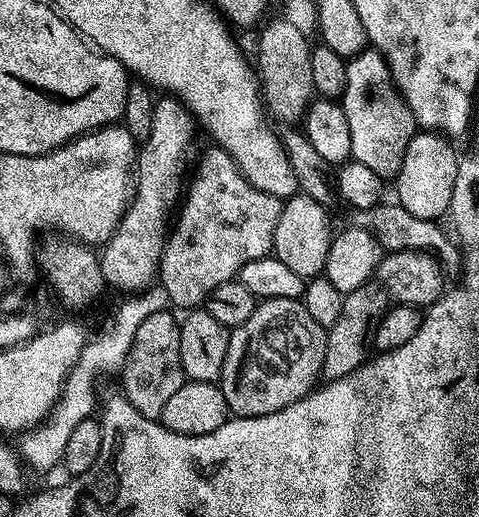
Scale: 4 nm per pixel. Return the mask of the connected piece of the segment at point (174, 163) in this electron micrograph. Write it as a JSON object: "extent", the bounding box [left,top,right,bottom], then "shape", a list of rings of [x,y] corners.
{"extent":[100,95,196,291],"shape":[[[162,95],[155,100],[152,129],[136,153],[136,180],[132,185],[126,214],[120,219],[110,240],[100,249],[102,274],[111,290],[141,291],[157,278],[162,250],[166,246],[168,224],[184,191],[182,176],[186,173],[186,152],[194,137],[194,125],[196,127],[194,114],[178,97]]]}

